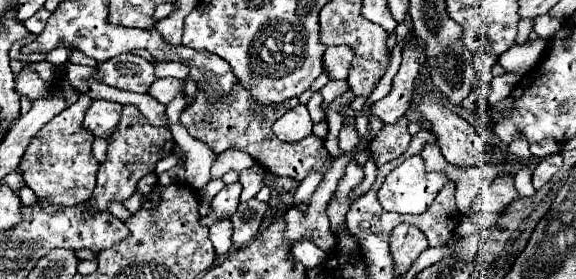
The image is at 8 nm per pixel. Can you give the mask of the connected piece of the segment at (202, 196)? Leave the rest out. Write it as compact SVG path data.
M217 178L217 180L211 180L207 186L203 186L201 190L197 190L197 196L199 196L199 200L201 200L201 204L209 204L209 200L219 192L223 188L223 180L221 178Z

